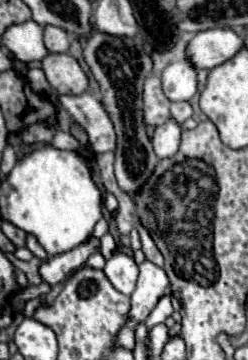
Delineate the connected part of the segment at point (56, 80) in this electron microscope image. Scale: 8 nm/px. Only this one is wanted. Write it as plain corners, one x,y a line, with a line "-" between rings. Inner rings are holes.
49,54
43,60
43,72
59,94
83,94
89,88
87,76
83,76
79,62
71,54

